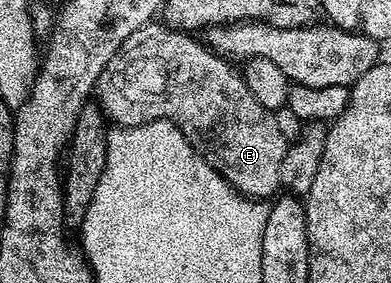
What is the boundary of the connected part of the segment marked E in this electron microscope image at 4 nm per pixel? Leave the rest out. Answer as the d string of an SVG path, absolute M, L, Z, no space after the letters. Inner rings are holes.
M161 21L144 23L138 31L131 33L131 37L127 37L127 41L123 41L123 45L119 45L115 57L111 57L111 61L107 61L102 69L95 88L96 102L105 112L106 120L119 127L138 127L156 119L171 121L185 134L186 141L235 190L251 199L268 200L276 196L282 186L280 169L290 140L283 137L276 114L255 101L251 89L247 89L244 74L238 68L236 71L233 68L236 66L230 60L197 39L200 38L184 31L174 31Z

